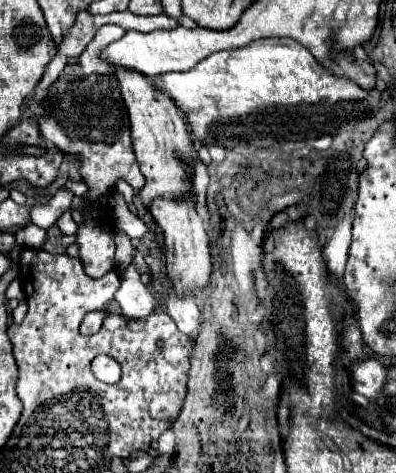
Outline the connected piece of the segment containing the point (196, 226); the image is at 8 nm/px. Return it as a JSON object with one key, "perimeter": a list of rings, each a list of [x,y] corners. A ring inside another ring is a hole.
{"perimeter":[[[156,199],[150,207],[154,221],[164,231],[164,249],[166,249],[166,275],[172,279],[174,289],[178,295],[194,295],[196,291],[208,285],[208,277],[212,273],[210,263],[210,241],[204,229],[204,221],[196,213],[196,203],[190,199],[184,201],[170,201],[170,199]]]}

